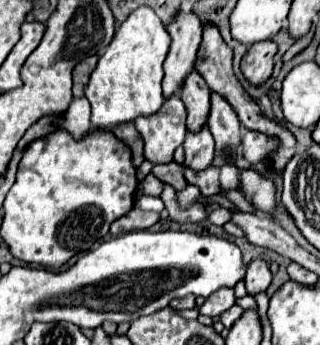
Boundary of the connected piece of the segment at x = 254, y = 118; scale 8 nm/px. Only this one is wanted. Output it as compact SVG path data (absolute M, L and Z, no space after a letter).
M215 24L203 26L203 42L201 42L199 52L197 52L195 70L205 78L205 82L209 84L209 88L211 88L213 92L219 92L223 98L227 98L227 102L237 110L239 120L241 120L241 124L243 124L245 128L249 128L249 130L259 130L259 132L263 132L263 134L279 136L281 148L279 148L279 152L277 152L271 160L273 160L275 170L283 170L283 166L285 166L285 164L291 160L291 156L295 154L295 136L293 136L287 128L279 126L277 122L273 122L273 120L269 120L269 118L265 118L265 116L261 114L257 102L251 100L251 96L249 96L249 94L241 88L241 84L237 82L237 78L235 78L235 74L233 74L233 68L231 68L231 60L233 60L233 50L225 44L225 40L223 40L219 28L217 28Z

